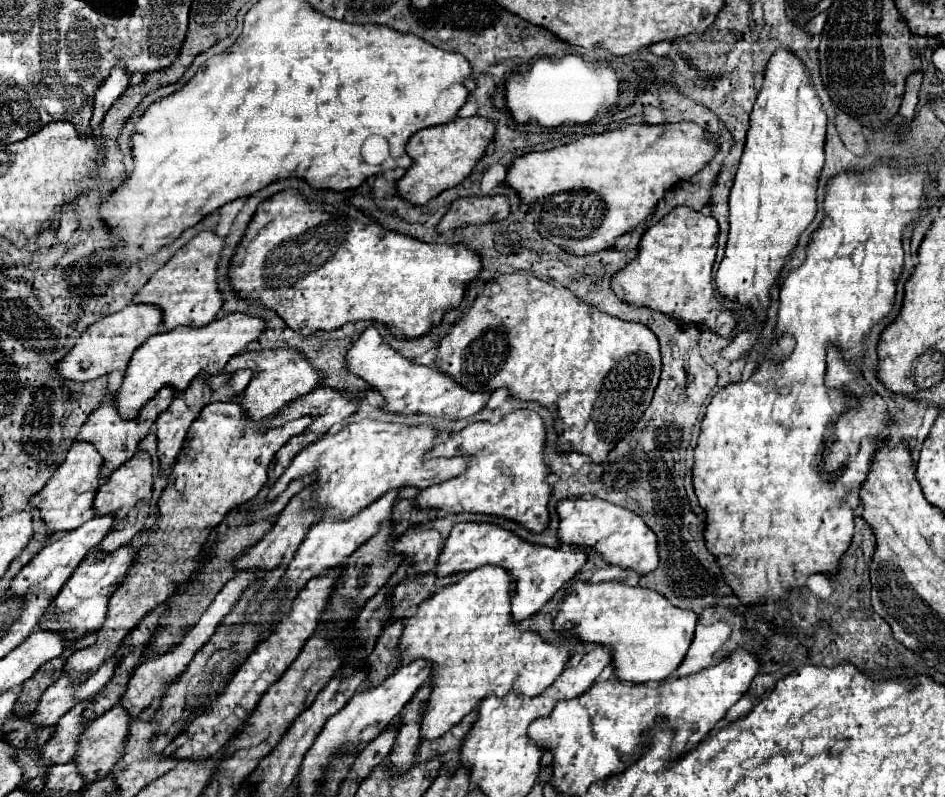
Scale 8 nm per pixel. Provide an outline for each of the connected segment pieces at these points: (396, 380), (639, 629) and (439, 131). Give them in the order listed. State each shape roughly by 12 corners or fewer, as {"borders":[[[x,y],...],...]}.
{"borders":[[[374,325],[348,351],[350,373],[384,409],[462,419],[488,391],[468,391],[436,367],[384,343]],[[576,581],[554,629],[610,645],[630,683],[670,677],[698,615],[624,581]],[[472,115],[412,135],[398,193],[424,205],[460,185],[496,133]]]}

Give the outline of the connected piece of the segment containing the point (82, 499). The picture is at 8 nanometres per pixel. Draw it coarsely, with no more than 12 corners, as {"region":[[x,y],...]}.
{"region":[[72,443],[30,501],[48,533],[96,515],[104,459]]}

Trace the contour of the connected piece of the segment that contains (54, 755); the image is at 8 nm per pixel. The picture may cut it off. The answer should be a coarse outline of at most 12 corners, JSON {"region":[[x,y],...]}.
{"region":[[80,701],[58,721],[40,759],[64,763],[76,755],[88,725]]}

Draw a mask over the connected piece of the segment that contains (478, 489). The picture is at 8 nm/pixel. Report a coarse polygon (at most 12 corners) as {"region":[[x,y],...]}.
{"region":[[478,421],[428,457],[472,455],[416,505],[550,523],[546,427]]}

